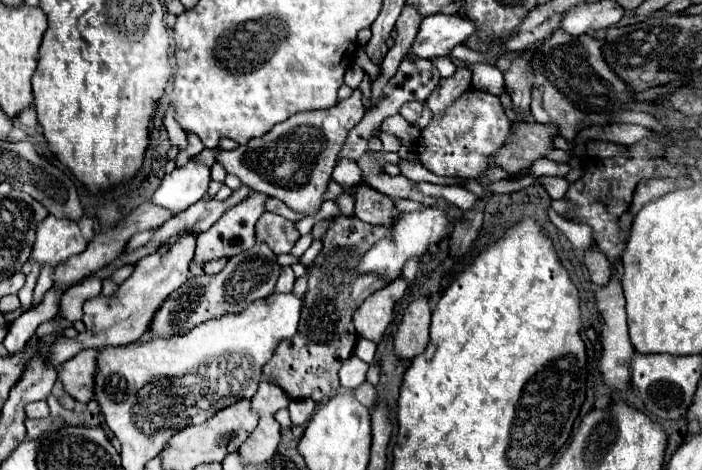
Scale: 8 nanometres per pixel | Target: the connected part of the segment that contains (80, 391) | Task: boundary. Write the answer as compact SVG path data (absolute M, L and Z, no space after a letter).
M96 348L82 350L64 366L60 368L58 380L62 382L64 390L74 396L78 402L90 402L94 400L94 380L96 380L96 360L98 360Z

